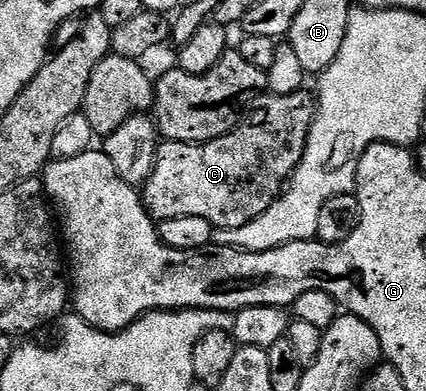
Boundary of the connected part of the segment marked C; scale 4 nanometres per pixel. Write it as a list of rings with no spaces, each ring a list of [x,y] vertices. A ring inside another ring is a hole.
[[[304,89],[296,90],[294,94],[287,96],[279,96],[278,94],[269,94],[260,99],[256,108],[250,109],[248,113],[242,117],[241,121],[233,127],[233,131],[229,134],[219,136],[210,142],[167,142],[162,141],[157,147],[157,159],[155,160],[155,168],[151,172],[151,176],[146,180],[143,189],[140,191],[141,200],[145,204],[145,210],[153,218],[154,222],[160,224],[167,220],[175,220],[175,216],[203,216],[203,220],[207,220],[217,230],[230,230],[231,228],[243,228],[243,224],[251,224],[251,220],[255,220],[259,216],[263,216],[263,212],[267,212],[267,208],[271,208],[271,204],[277,198],[280,198],[289,179],[293,177],[297,171],[297,165],[303,160],[305,149],[307,148],[307,136],[311,132],[311,124],[317,115],[317,100],[312,93],[305,94]]]

